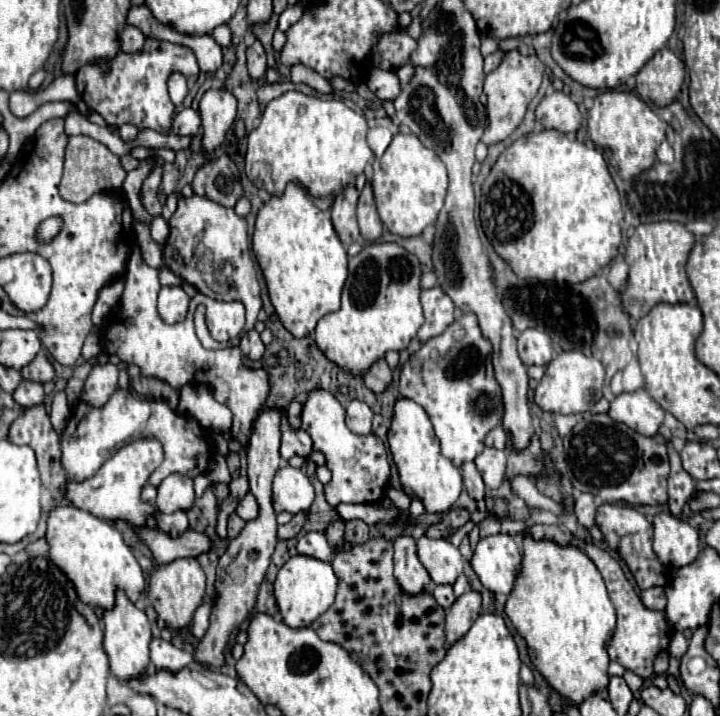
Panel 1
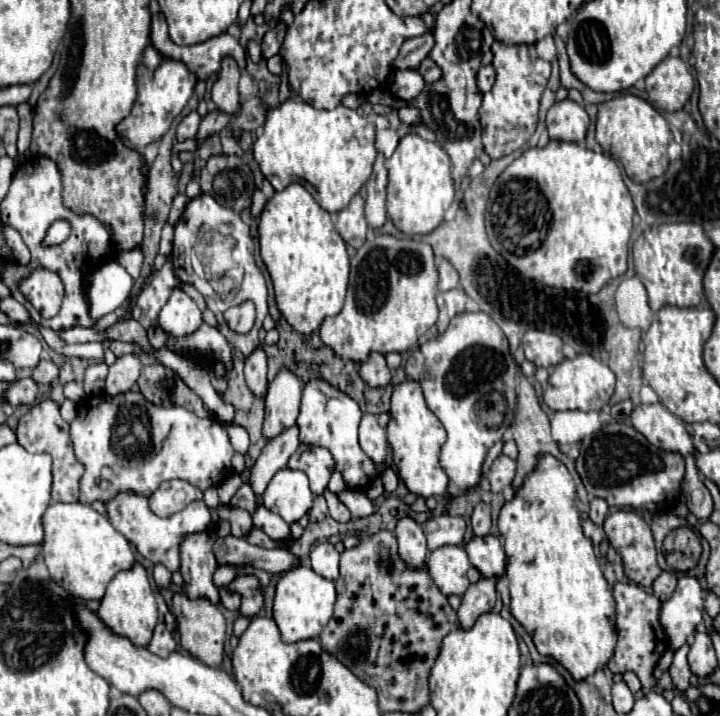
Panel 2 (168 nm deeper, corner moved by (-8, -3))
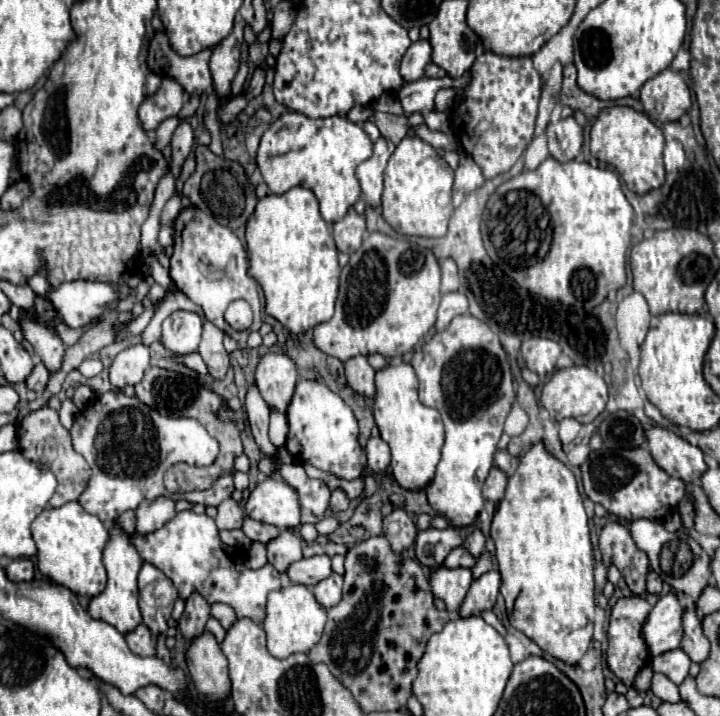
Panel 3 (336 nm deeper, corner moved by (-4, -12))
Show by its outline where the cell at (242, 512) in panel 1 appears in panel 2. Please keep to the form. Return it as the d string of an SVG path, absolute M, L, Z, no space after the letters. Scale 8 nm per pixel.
M258 507L256 513L252 515L254 525L258 529L262 529L272 541L282 541L282 543L290 543L292 541L292 533L290 533L290 523L286 523L284 519L280 519L280 515L268 511L266 507Z

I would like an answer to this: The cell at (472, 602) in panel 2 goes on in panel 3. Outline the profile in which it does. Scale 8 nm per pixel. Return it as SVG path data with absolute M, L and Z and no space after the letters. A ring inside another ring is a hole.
M534 444L522 458L520 458L520 464L514 472L514 476L508 480L508 488L506 488L506 494L504 498L498 502L496 506L496 514L494 514L494 520L492 520L492 540L496 544L496 556L498 556L498 562L500 562L500 574L498 572L486 572L482 574L478 580L472 582L464 602L460 604L460 610L458 610L458 616L460 618L470 618L470 616L476 616L484 610L492 610L494 604L496 604L496 598L498 598L498 588L502 592L502 596L506 598L506 612L508 612L508 620L510 624L520 630L522 634L526 634L532 642L536 642L542 650L546 650L550 656L570 664L570 666L576 666L580 662L580 658L588 652L588 648L592 646L592 640L594 640L594 618L596 618L596 600L594 600L594 556L592 556L592 544L590 544L590 532L588 532L588 516L586 516L586 510L584 510L584 502L580 498L580 492L576 488L576 480L574 480L574 474L560 462L556 460L552 454L546 452L544 444ZM500 576L502 576L502 586L500 586ZM514 588L520 588L518 596L514 598Z

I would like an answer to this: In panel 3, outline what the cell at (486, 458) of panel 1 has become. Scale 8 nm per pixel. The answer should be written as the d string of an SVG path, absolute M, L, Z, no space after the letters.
M492 468L486 482L484 482L484 490L482 490L484 498L490 502L498 502L504 496L506 484L508 484L508 474L500 468Z

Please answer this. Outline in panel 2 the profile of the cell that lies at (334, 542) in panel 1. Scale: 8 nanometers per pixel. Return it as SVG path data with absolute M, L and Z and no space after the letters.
M326 491L326 493L324 493L324 497L326 497L326 503L328 503L330 515L332 515L336 521L340 521L340 523L350 521L350 511L348 511L348 507L338 499L338 495L336 495L336 493Z

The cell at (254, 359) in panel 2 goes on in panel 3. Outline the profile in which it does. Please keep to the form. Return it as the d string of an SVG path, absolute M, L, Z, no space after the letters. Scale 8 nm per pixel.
M256 384L248 386L244 406L246 406L246 414L248 414L248 420L250 420L256 444L260 446L260 450L264 454L268 454L268 456L276 454L276 446L272 446L270 440L268 440L268 416L270 416L270 408L262 400Z

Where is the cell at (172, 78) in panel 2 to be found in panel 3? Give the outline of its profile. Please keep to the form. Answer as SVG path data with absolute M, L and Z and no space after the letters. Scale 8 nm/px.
M164 78L158 92L146 96L138 108L142 128L146 132L156 130L166 118L178 116L182 104L184 104L184 90L180 88L180 84L172 78Z

